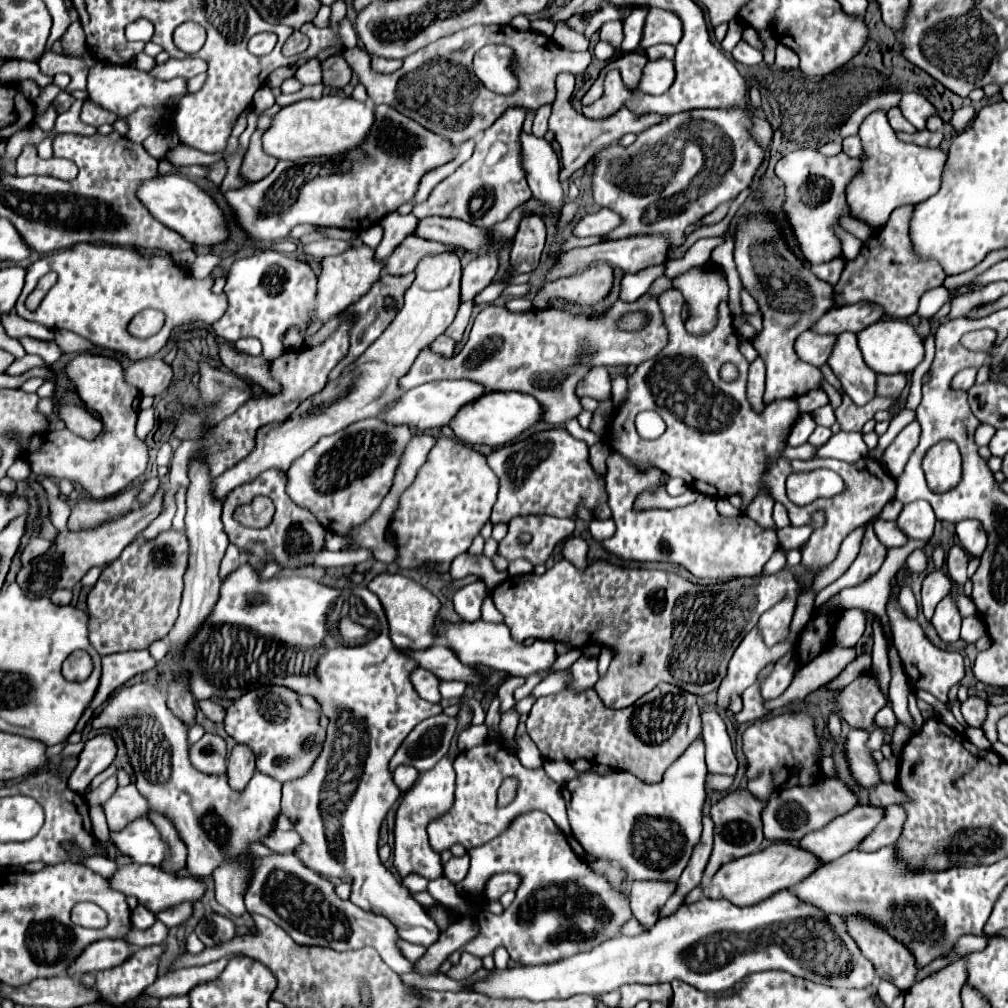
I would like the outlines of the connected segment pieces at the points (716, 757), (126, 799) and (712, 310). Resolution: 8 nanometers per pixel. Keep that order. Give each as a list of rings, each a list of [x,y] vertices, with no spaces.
[[[717,710],[701,712],[703,720],[703,740],[707,748],[707,768],[713,774],[729,774],[735,776],[737,758],[731,748],[731,740],[725,728],[723,718]]]
[[[127,784],[113,792],[113,796],[103,804],[103,810],[107,816],[109,828],[121,830],[135,818],[143,816],[149,810],[149,804],[133,784]]]
[[[715,264],[689,268],[685,274],[675,276],[673,288],[677,288],[683,294],[685,302],[689,304],[691,316],[685,322],[685,328],[691,334],[705,334],[705,332],[709,332],[715,326],[715,322],[717,322],[717,306],[719,306],[719,302],[727,300],[727,296],[729,296],[729,286],[725,282],[725,274],[721,272],[721,268],[715,266]]]

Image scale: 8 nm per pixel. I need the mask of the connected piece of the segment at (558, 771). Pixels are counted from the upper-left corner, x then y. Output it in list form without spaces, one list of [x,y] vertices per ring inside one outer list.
[[[545,760],[543,768],[553,781],[561,785],[573,780],[575,776],[579,776],[579,772],[573,768],[573,764],[565,761]]]

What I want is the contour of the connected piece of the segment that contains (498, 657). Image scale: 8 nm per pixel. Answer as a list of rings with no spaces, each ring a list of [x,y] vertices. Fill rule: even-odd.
[[[439,620],[437,622],[437,638],[445,640],[447,648],[453,648],[457,652],[459,660],[469,666],[485,666],[491,670],[505,670],[513,676],[529,676],[537,670],[545,670],[555,662],[555,644],[545,640],[535,640],[531,646],[525,646],[521,642],[515,642],[509,636],[509,628],[505,624],[493,624],[485,620],[475,622],[457,622],[449,624]]]

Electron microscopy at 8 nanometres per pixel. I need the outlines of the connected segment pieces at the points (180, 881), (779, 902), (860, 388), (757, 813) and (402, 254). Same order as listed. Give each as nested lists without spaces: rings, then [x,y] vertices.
[[[127,864],[127,866],[117,866],[117,870],[113,872],[113,876],[107,878],[109,884],[113,884],[113,888],[117,888],[117,892],[125,894],[125,896],[135,896],[139,900],[139,904],[143,904],[145,908],[149,908],[153,914],[175,906],[183,900],[195,902],[203,896],[205,892],[205,884],[201,880],[195,878],[179,878],[173,874],[163,872],[161,868],[153,868],[153,866],[139,866],[139,864]]]
[[[775,892],[769,900],[759,904],[737,908],[727,900],[707,900],[701,898],[693,904],[681,904],[681,908],[667,918],[661,918],[651,930],[643,932],[641,936],[627,938],[619,936],[599,944],[589,952],[579,952],[577,956],[569,956],[565,960],[557,960],[553,964],[539,964],[539,966],[513,966],[505,970],[491,970],[487,978],[475,982],[471,986],[473,992],[485,994],[489,998],[527,998],[533,1002],[553,1000],[553,998],[569,998],[575,994],[605,994],[617,990],[623,984],[641,982],[641,984],[657,984],[657,982],[671,982],[683,980],[703,992],[725,992],[735,986],[741,978],[763,972],[763,970],[785,970],[793,976],[807,978],[813,982],[839,986],[839,988],[865,988],[875,978],[873,964],[859,952],[857,944],[849,938],[847,926],[841,916],[825,914],[819,908],[801,902],[793,894]]]
[[[853,332],[837,336],[827,364],[855,404],[867,404],[875,398],[875,372],[867,368]]]
[[[735,788],[733,792],[725,794],[711,806],[711,816],[715,822],[715,844],[711,858],[705,868],[705,878],[713,878],[713,874],[729,860],[753,854],[759,850],[763,842],[763,822],[761,822],[761,812],[765,808],[765,802],[755,798],[747,788]]]
[[[407,236],[397,248],[395,252],[385,260],[385,270],[389,274],[407,274],[407,272],[415,272],[417,264],[421,262],[423,256],[431,256],[431,254],[439,254],[439,252],[469,252],[469,250],[461,250],[461,248],[453,248],[453,246],[445,246],[441,242],[429,242],[417,236]]]

